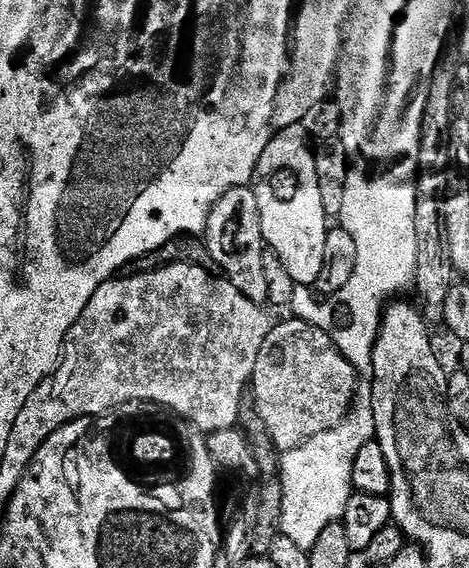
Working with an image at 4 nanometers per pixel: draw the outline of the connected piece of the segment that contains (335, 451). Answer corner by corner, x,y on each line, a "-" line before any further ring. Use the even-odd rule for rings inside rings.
370,386
358,388
347,418
325,433
291,451
282,452
277,478
283,483
284,503
279,526
281,535
310,552
317,537
334,523
340,522
353,494
354,462
362,447
375,438
375,418

